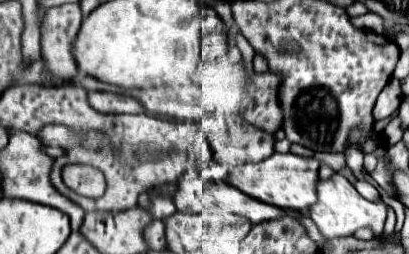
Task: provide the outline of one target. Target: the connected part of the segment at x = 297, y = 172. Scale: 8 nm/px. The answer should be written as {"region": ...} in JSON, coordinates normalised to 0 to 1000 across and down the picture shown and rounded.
{"region":[[[670,602],[665,618],[645,634],[597,642],[597,650],[572,657],[562,689],[553,697],[553,720],[641,799],[655,799],[685,823],[704,823],[704,831],[748,839],[758,807],[773,799],[778,657],[782,657],[782,634],[768,618],[753,626],[753,618],[733,618],[719,602]]]}

